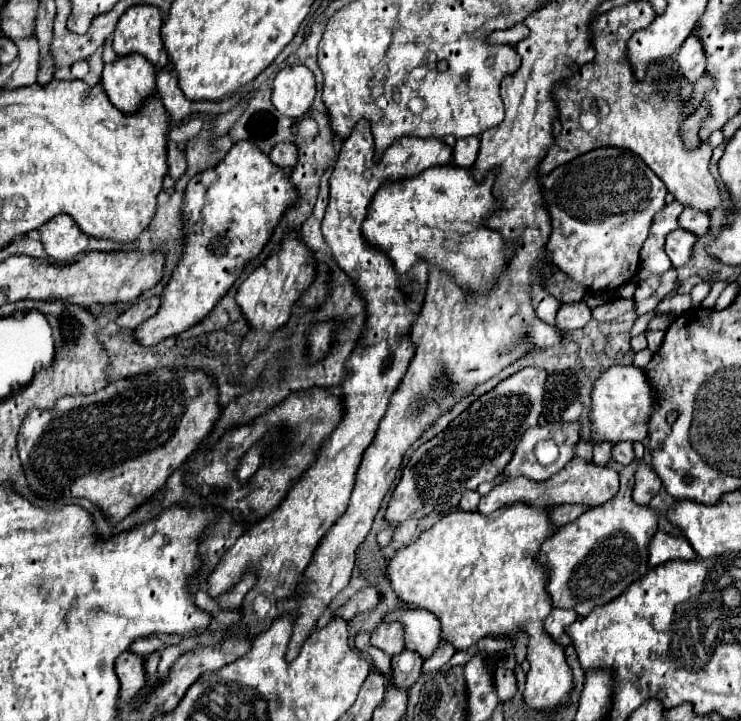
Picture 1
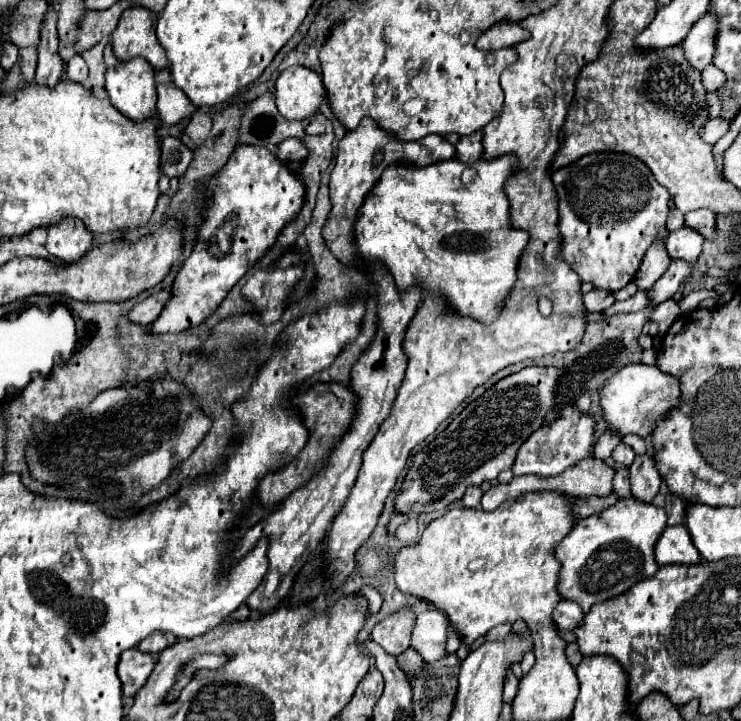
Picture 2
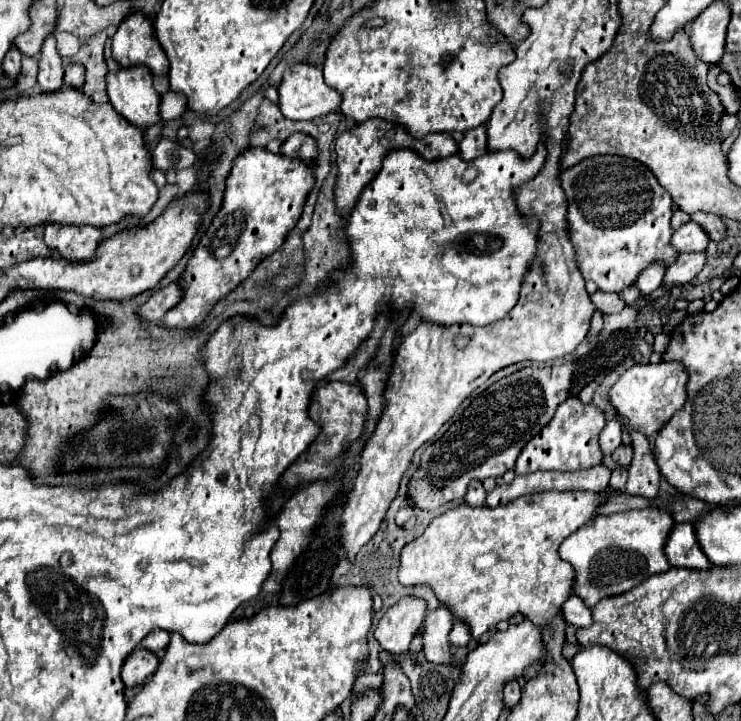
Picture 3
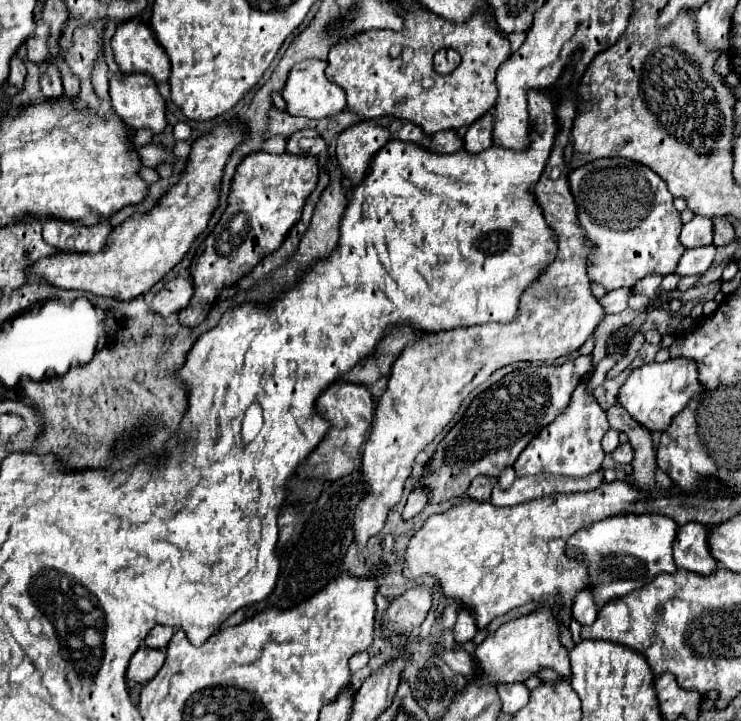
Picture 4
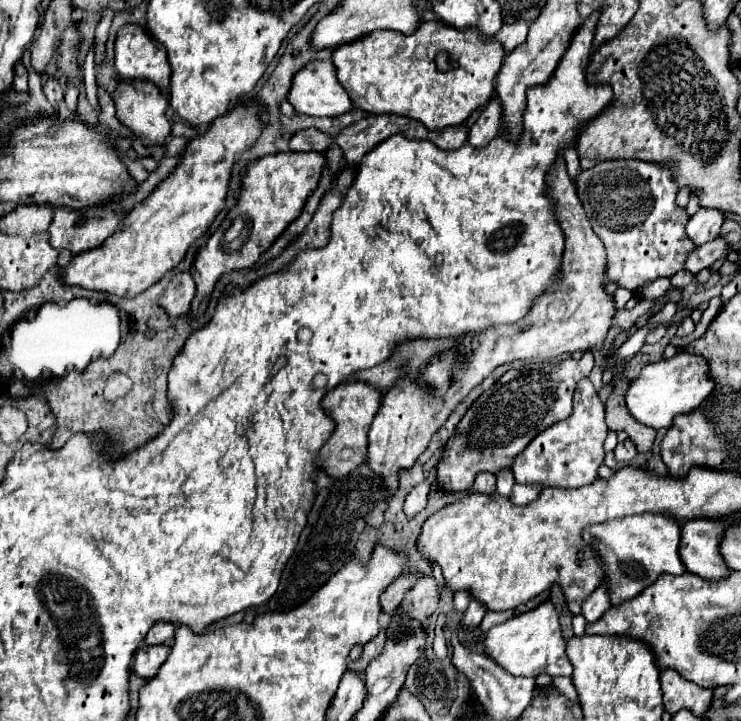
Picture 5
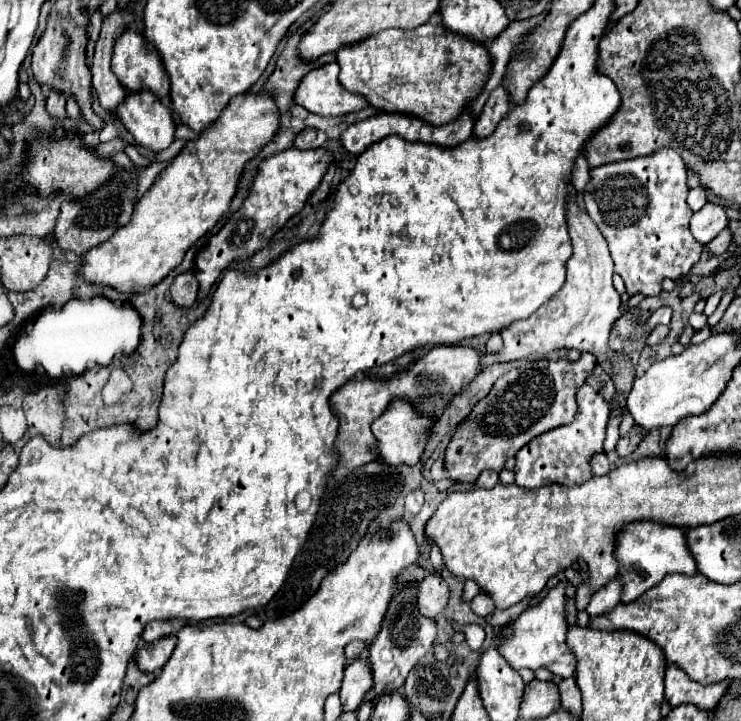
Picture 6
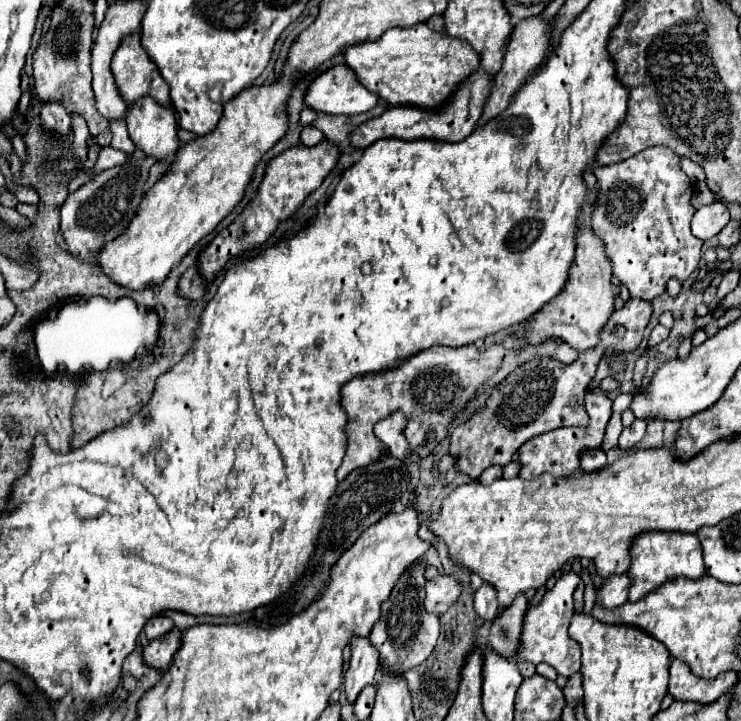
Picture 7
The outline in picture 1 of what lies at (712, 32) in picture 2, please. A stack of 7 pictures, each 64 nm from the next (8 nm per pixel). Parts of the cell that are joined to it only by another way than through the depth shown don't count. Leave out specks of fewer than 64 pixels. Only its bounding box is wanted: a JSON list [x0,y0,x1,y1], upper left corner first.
[676,34,706,82]

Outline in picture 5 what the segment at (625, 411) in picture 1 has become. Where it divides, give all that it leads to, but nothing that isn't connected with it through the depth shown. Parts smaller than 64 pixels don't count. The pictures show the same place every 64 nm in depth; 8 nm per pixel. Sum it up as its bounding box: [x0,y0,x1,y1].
[626,352,716,430]

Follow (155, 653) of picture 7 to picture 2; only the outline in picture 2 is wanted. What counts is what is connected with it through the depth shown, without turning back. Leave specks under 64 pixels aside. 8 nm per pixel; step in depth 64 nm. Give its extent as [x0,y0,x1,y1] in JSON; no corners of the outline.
[118,648,156,696]

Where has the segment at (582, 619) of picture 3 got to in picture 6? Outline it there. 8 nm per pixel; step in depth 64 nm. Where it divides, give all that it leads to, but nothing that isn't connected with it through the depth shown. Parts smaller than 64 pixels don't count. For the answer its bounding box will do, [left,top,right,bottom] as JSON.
[586,578,624,616]

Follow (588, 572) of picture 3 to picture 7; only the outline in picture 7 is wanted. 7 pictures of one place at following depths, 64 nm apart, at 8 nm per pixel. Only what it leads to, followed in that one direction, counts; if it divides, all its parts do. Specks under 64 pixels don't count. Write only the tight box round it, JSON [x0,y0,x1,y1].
[628,532,706,602]

